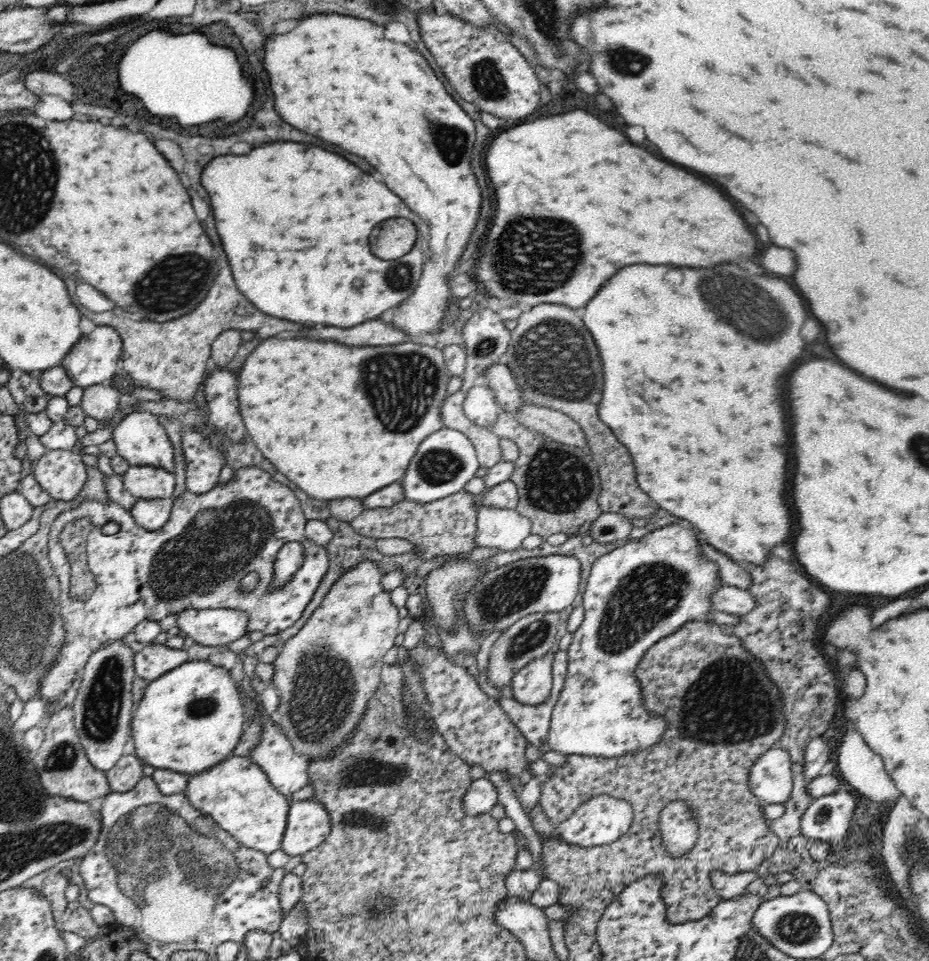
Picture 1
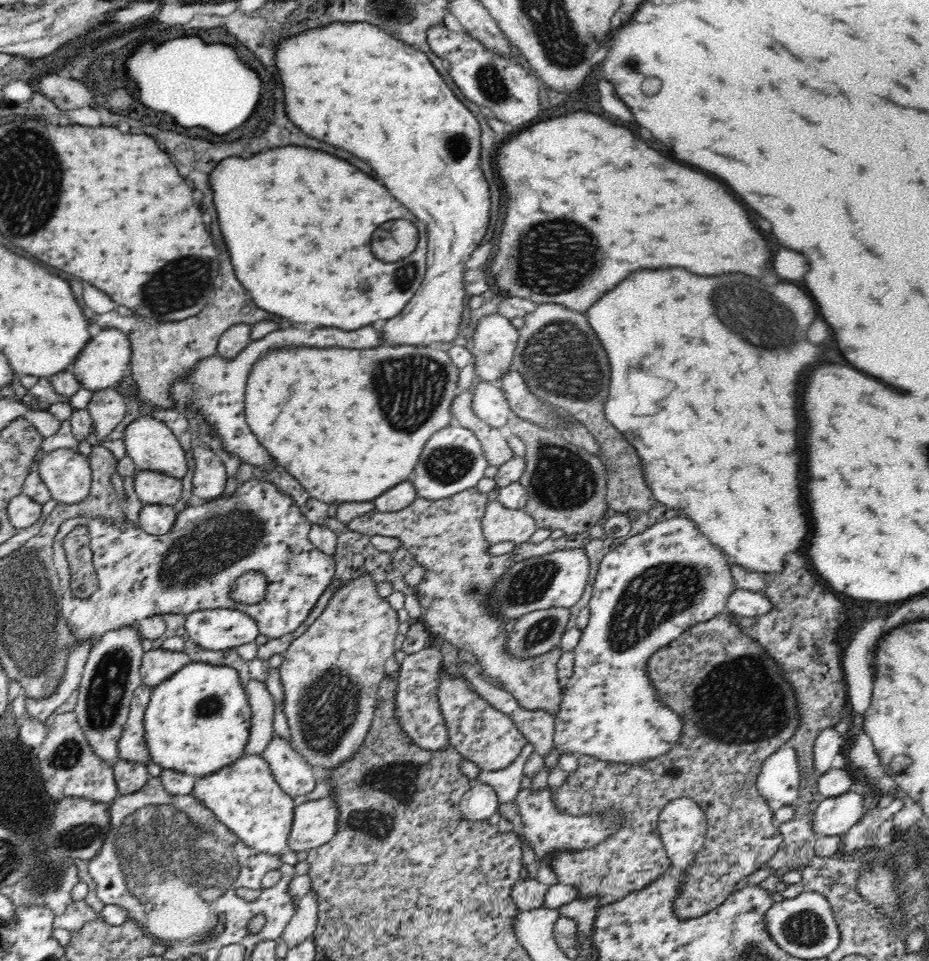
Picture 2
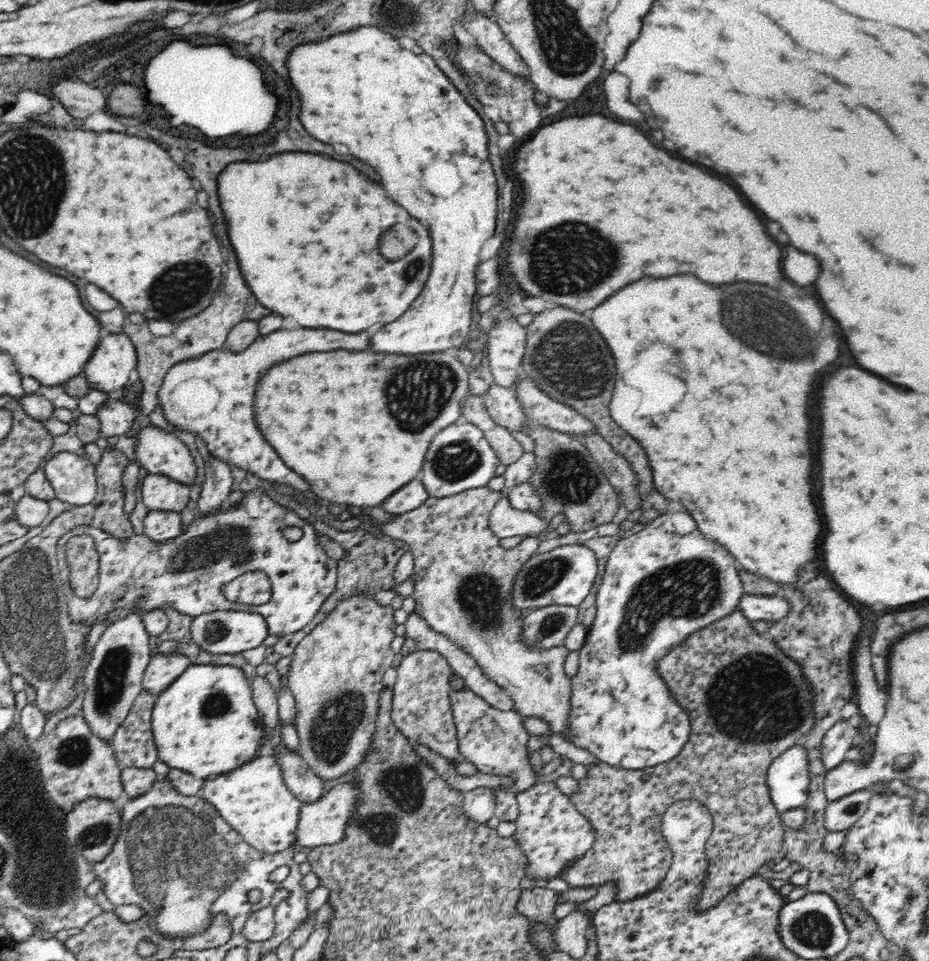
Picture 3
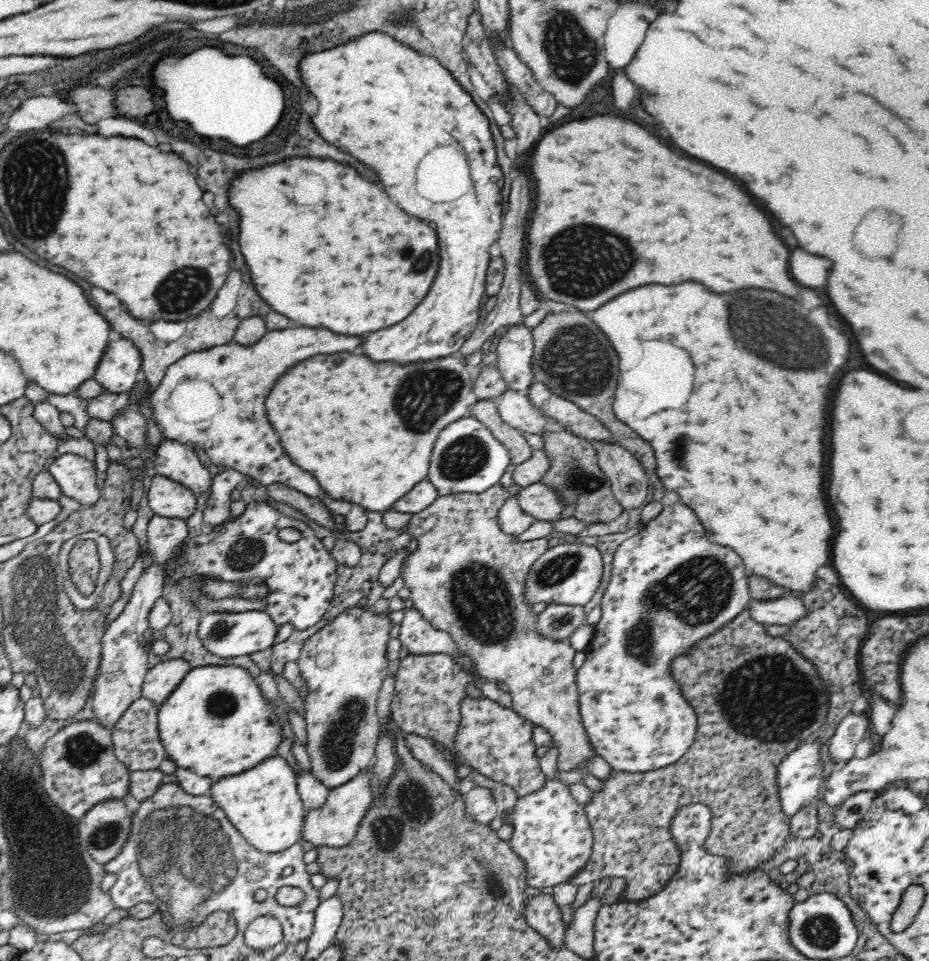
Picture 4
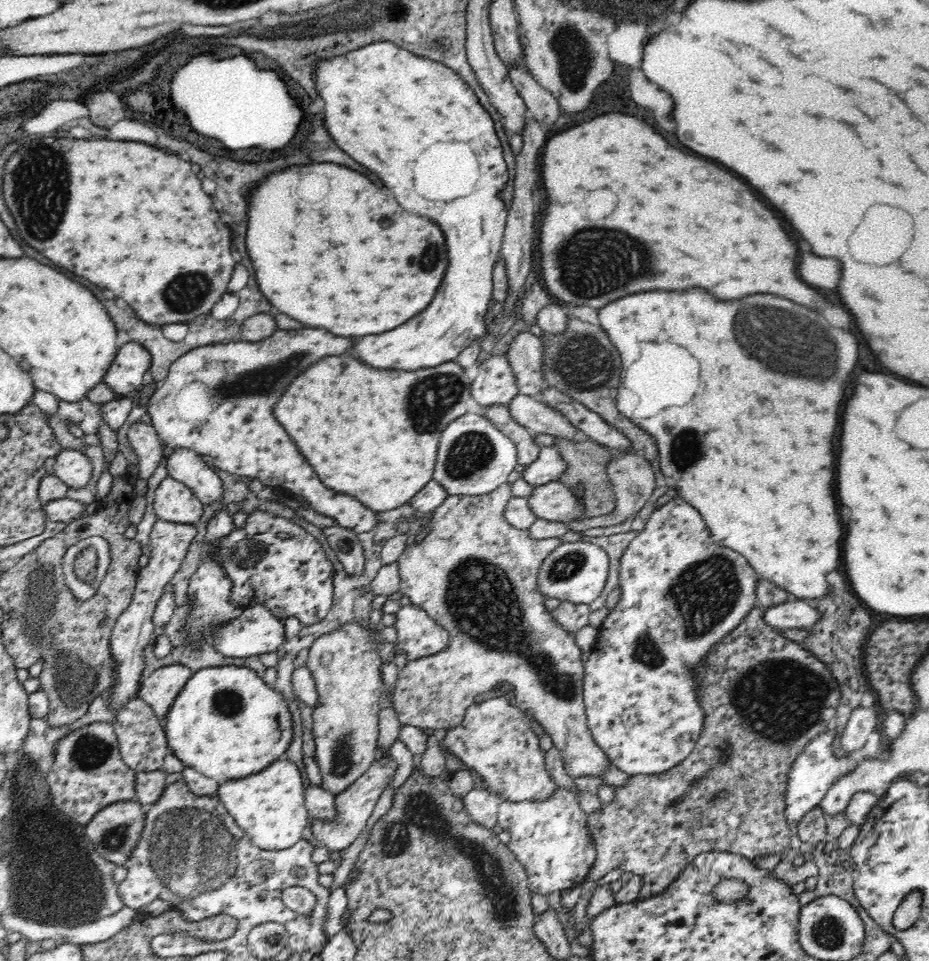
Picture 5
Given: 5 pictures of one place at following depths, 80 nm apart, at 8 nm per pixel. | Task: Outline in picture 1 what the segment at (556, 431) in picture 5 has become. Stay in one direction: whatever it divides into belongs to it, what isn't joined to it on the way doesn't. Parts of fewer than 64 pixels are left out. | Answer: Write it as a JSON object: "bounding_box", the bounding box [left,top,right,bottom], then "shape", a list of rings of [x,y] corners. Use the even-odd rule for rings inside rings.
{"bounding_box":[462,383,502,427],"shape":[[[476,383],[466,392],[466,398],[462,400],[464,416],[478,426],[490,427],[496,422],[496,416],[502,409],[494,399],[494,393],[486,384]]]}

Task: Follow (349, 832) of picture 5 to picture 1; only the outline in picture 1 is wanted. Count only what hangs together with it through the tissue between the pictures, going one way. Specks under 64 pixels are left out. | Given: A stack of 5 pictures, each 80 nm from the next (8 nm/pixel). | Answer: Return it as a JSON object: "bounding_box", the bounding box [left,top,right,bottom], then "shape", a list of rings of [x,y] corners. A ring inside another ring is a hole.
{"bounding_box":[280,801,331,856],"shape":[[[296,801],[288,806],[280,849],[288,856],[300,856],[326,840],[331,828],[324,805],[316,801]]]}

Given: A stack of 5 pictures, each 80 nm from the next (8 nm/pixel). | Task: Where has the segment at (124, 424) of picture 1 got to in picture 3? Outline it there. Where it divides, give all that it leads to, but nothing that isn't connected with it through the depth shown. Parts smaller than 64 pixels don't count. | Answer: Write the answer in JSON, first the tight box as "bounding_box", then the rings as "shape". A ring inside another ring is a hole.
{"bounding_box":[131,424,201,485],"shape":[[[148,424],[140,426],[140,430],[131,435],[136,438],[134,443],[136,462],[149,474],[165,475],[184,485],[190,485],[196,481],[198,473],[201,473],[201,464],[198,462],[198,458],[192,456],[184,442],[165,427]]]}

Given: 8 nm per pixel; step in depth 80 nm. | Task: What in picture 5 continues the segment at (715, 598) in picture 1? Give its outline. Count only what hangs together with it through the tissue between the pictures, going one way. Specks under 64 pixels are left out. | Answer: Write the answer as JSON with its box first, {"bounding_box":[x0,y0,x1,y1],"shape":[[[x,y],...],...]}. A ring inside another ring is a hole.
{"bounding_box":[762,598,820,630],"shape":[[[790,598],[779,606],[762,608],[762,618],[775,630],[814,626],[820,620],[820,613],[806,600]]]}

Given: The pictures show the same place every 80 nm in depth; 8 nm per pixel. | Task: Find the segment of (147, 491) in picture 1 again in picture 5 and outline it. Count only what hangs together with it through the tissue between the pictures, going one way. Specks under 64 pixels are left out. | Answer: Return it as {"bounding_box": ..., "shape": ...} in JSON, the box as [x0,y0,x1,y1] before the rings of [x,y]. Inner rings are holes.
{"bounding_box":[154,478,203,525],"shape":[[[164,478],[154,492],[154,513],[157,519],[192,525],[202,516],[203,503],[184,484]]]}

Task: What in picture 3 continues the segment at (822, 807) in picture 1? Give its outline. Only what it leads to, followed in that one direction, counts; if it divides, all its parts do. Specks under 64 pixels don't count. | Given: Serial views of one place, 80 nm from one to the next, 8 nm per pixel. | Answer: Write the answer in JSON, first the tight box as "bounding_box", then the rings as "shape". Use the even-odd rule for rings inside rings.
{"bounding_box":[822,790,872,832],"shape":[[[866,790],[852,792],[844,798],[826,802],[822,812],[824,829],[828,832],[848,830],[868,808],[872,794]]]}

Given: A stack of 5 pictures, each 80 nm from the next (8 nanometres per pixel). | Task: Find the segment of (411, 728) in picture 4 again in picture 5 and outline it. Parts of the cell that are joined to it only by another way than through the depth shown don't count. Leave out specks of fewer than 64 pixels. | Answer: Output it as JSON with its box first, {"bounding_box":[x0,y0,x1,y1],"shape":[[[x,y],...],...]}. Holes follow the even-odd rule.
{"bounding_box":[392,483,612,777],"shape":[[[507,483],[479,496],[448,496],[440,506],[420,519],[422,529],[428,531],[424,540],[418,544],[410,541],[399,556],[401,591],[410,598],[412,605],[426,611],[432,620],[448,631],[449,643],[446,650],[408,660],[399,669],[392,691],[393,707],[402,727],[414,726],[430,733],[448,732],[464,720],[468,706],[476,703],[476,694],[508,686],[516,697],[518,709],[546,728],[570,777],[600,777],[602,770],[612,764],[595,744],[586,721],[582,650],[574,642],[574,633],[566,633],[554,623],[550,611],[544,608],[545,597],[536,589],[536,572],[542,560],[560,546],[560,542],[558,538],[533,540],[529,530],[513,528],[503,515],[510,498],[513,495]]]}

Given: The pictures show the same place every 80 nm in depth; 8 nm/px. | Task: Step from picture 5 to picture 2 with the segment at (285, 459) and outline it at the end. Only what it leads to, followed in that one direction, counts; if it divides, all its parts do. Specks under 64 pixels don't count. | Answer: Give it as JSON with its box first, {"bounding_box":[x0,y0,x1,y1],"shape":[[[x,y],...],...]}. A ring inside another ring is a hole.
{"bounding_box":[171,326,384,470],"shape":[[[366,326],[360,330],[344,332],[336,328],[324,328],[324,330],[298,330],[298,328],[286,328],[286,330],[275,329],[261,339],[251,341],[249,345],[239,352],[233,359],[224,359],[220,355],[201,360],[195,369],[189,374],[185,381],[178,381],[171,388],[171,397],[175,400],[175,407],[182,410],[191,418],[201,414],[202,418],[208,422],[208,426],[214,430],[216,436],[222,438],[223,448],[234,452],[241,460],[257,466],[258,469],[273,470],[277,464],[266,453],[266,449],[258,443],[258,439],[250,430],[244,414],[244,386],[250,374],[252,364],[270,348],[278,346],[318,346],[318,348],[328,348],[328,346],[344,346],[344,348],[374,348],[384,344],[382,332],[378,332],[374,326]]]}

